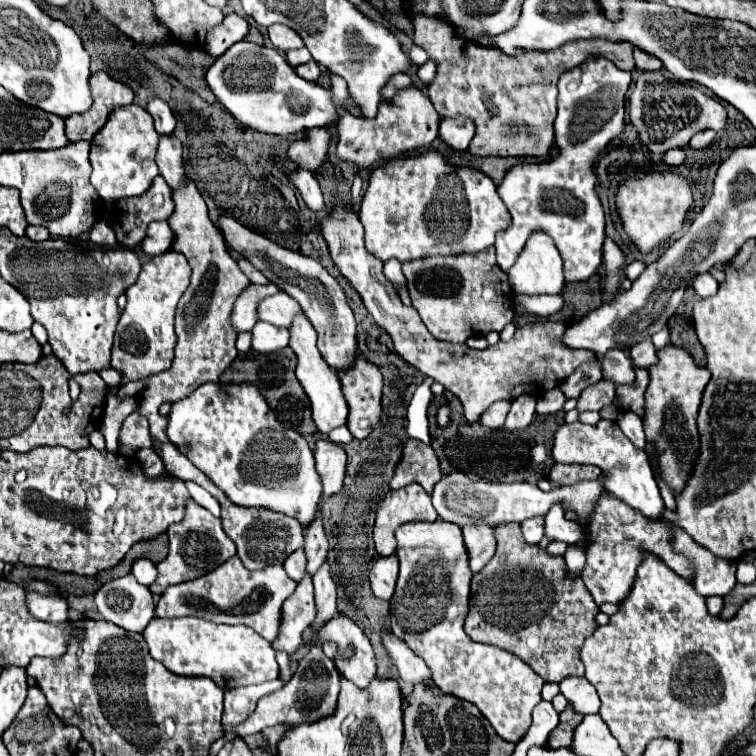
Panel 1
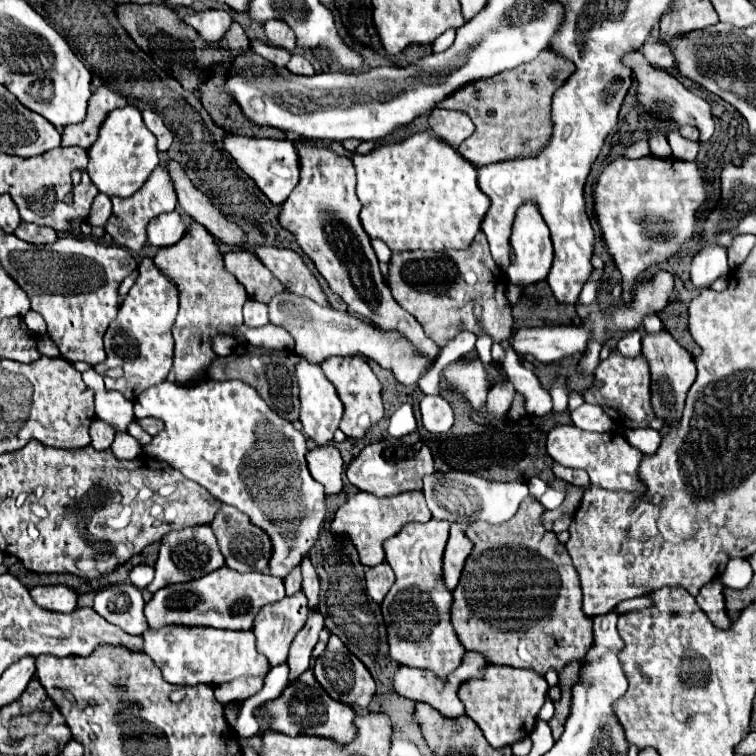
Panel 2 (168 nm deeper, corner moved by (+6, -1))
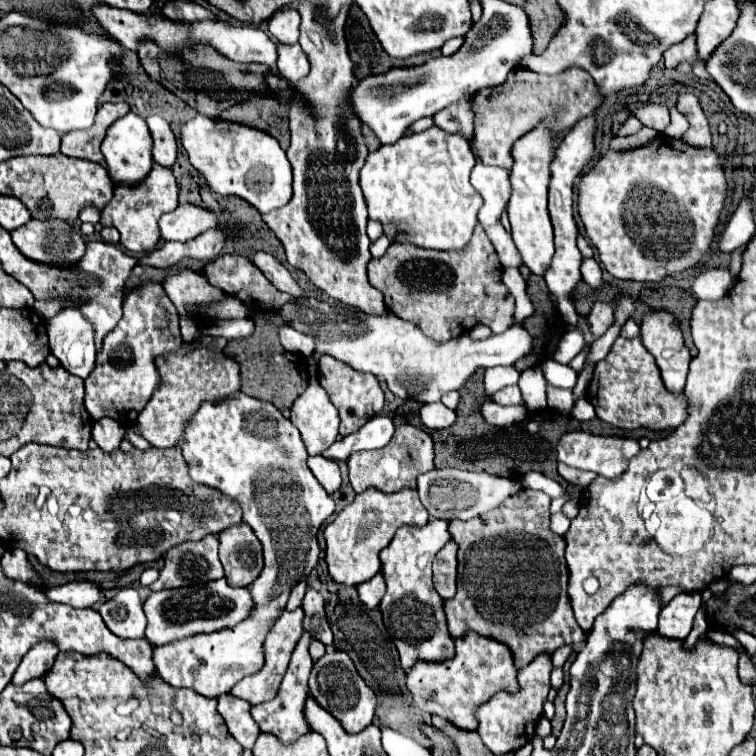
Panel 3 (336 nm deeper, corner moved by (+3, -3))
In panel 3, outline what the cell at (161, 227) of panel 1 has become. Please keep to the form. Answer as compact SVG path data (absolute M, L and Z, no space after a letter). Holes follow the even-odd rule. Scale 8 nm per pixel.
M180 204L174 212L164 214L158 224L162 240L186 242L214 228L216 222L216 216L204 208L198 208L194 204Z

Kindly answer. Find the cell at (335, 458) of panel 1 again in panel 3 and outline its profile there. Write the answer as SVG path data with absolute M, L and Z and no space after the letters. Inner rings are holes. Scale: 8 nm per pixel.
M310 456L308 458L308 468L312 470L312 474L316 476L316 480L324 486L324 490L328 494L334 494L340 488L340 466L324 456Z

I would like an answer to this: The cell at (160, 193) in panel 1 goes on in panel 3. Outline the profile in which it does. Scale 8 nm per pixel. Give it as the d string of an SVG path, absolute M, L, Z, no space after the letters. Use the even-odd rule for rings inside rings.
M154 166L150 176L146 176L138 186L118 186L114 188L112 200L106 204L102 210L100 224L102 226L114 226L120 232L120 244L138 254L148 254L156 248L160 240L160 230L158 230L158 218L164 212L170 212L178 206L178 186L174 180L174 174L170 168L164 166Z

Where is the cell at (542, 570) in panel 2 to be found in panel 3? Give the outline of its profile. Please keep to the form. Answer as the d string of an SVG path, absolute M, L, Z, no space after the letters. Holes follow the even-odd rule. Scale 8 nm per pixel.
M522 490L510 496L498 510L472 518L468 522L452 520L450 534L458 542L458 592L444 602L448 630L454 638L474 630L486 638L494 638L510 648L514 666L520 670L528 666L538 654L554 654L560 646L586 642L588 632L578 628L568 596L566 570L566 542L550 530L550 498L540 490Z

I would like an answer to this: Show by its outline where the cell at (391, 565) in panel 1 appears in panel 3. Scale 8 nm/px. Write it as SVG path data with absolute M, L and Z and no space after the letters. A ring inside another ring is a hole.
M380 572L370 580L366 580L366 584L358 586L358 596L366 608L378 608L384 592L386 592L386 582Z

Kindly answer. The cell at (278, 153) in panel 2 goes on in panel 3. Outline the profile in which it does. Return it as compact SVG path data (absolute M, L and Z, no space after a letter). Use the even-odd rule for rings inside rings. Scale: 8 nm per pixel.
M196 116L182 128L182 146L188 152L190 164L206 178L208 186L222 196L240 196L262 214L282 208L292 198L292 166L286 152L266 132L250 126L232 124L220 118Z

